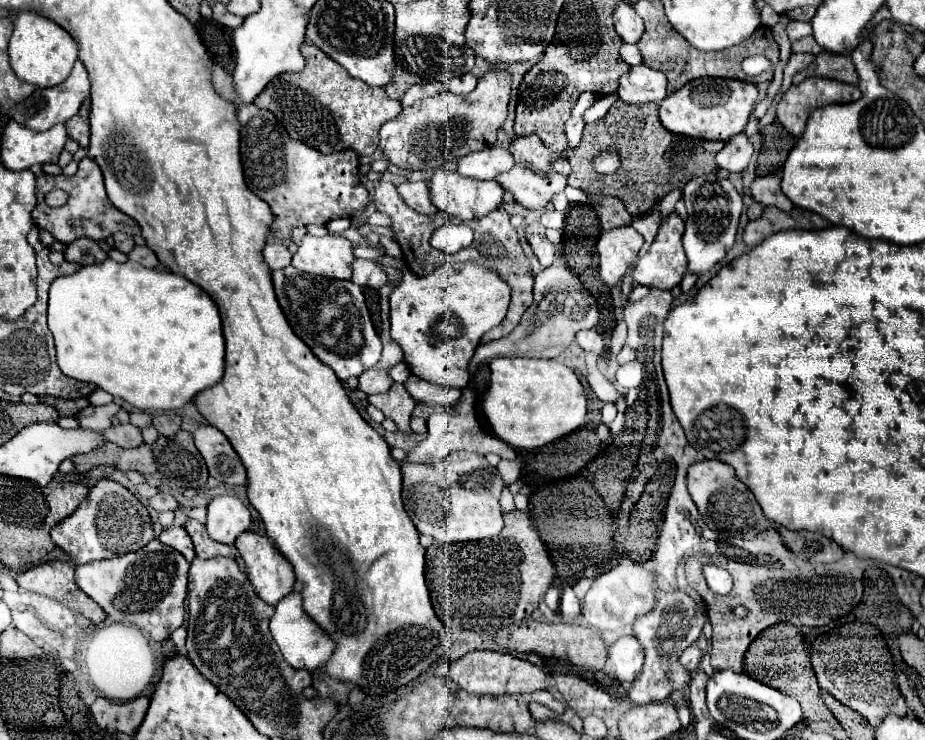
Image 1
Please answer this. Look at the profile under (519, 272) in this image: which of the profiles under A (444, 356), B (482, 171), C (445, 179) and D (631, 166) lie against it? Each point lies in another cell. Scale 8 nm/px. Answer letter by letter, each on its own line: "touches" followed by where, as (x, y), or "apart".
A: touches (503, 278)
B: apart
C: touches (484, 214)
D: apart

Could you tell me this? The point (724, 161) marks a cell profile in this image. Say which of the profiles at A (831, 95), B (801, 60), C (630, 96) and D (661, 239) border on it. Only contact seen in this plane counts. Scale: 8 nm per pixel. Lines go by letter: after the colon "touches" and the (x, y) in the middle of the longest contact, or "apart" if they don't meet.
A: apart
B: apart
C: apart
D: apart

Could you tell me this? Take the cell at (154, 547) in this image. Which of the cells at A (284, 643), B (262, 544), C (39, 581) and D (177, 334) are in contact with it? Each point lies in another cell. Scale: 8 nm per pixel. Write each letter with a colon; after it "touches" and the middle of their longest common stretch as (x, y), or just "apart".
A: apart
B: apart
C: touches (87, 594)
D: apart

